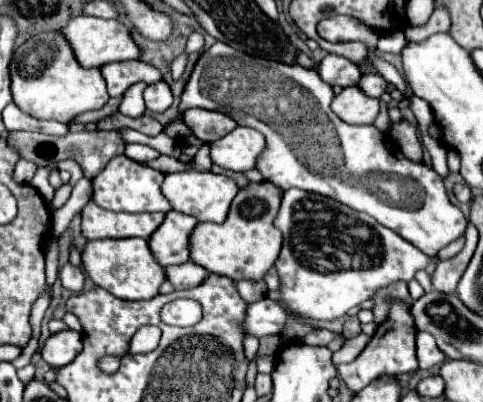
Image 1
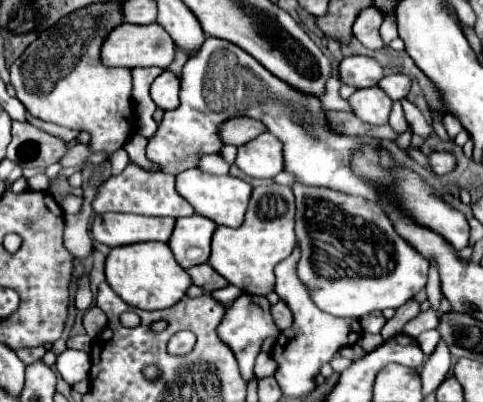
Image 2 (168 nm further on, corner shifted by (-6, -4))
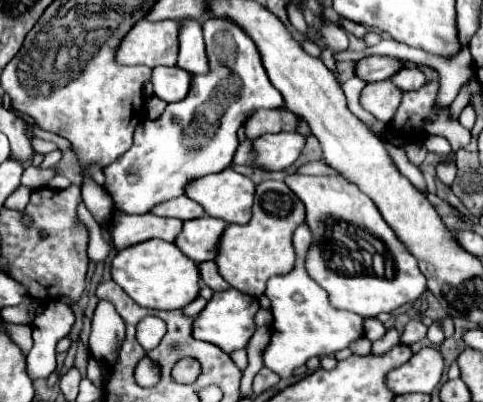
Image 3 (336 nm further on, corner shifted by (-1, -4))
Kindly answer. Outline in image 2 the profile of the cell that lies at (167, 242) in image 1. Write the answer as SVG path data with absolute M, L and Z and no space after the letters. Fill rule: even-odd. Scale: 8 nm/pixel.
M193 214L193 216L185 216L185 218L177 218L175 222L175 230L169 238L169 248L177 260L177 264L181 268L191 268L195 264L203 264L209 258L209 248L211 248L211 236L215 230L215 222L207 220L205 216ZM189 248L201 248L201 256L197 256L195 260L187 258L187 250Z

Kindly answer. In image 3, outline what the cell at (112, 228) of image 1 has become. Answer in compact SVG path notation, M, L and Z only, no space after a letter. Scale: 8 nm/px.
M114 214L114 230L112 230L112 242L118 250L128 248L138 242L146 242L152 238L160 238L166 242L174 242L178 234L182 232L182 220L154 216L154 214L142 214L142 216L130 216L130 214Z

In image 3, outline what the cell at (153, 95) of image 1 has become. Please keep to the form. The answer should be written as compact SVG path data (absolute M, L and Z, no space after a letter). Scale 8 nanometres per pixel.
M158 66L152 72L152 86L154 94L166 102L180 102L186 98L190 90L192 74L178 68L178 66Z

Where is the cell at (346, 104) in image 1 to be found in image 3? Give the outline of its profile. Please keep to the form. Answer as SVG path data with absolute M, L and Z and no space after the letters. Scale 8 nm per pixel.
M390 80L366 84L366 88L362 90L362 98L360 98L362 108L386 124L398 110L400 100L402 100L402 90L394 86L394 82Z

